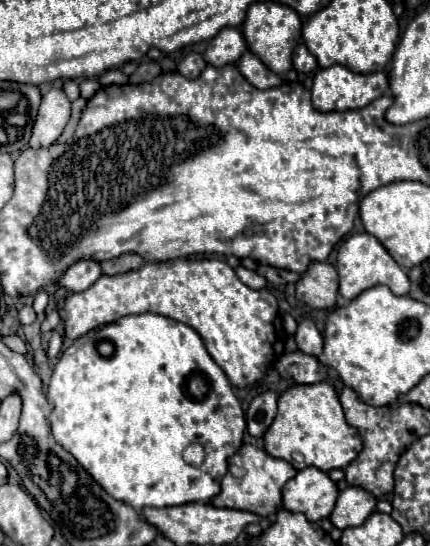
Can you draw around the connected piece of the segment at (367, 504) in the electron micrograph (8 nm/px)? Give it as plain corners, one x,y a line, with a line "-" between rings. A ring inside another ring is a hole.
347,486
345,490
339,492
337,504
335,504
329,520
339,530
363,524
367,520
367,516
373,514
375,504
377,504
377,498
373,498
363,488

